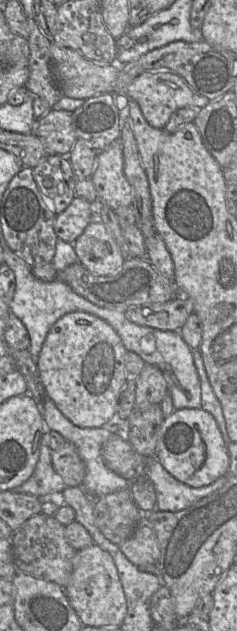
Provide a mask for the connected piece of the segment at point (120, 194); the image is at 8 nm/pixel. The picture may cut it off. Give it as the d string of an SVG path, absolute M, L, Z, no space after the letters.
M120 140L98 152L97 164L90 178L98 198L112 210L131 206L133 189L124 174L124 157Z

